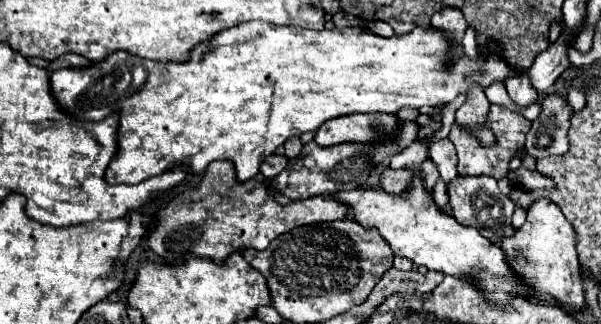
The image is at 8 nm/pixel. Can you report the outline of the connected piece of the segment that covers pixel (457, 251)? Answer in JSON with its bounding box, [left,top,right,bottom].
[332,104,520,304]

